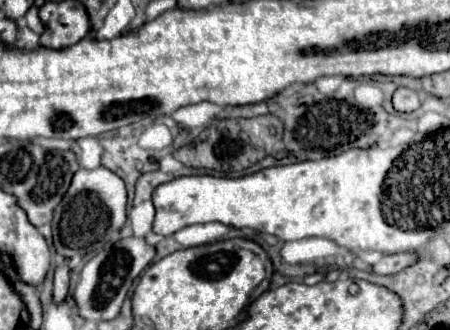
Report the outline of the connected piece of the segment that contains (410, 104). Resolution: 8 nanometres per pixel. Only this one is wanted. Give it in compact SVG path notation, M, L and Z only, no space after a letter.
M398 87L392 95L392 105L396 111L400 113L412 113L420 107L420 97L416 91L406 89L406 87Z

